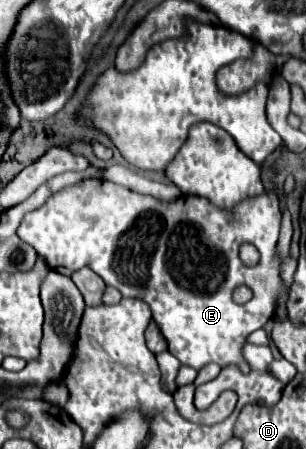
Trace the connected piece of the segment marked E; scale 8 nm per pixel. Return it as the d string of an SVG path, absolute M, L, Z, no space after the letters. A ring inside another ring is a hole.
M104 192L104 194L54 194L42 208L24 216L18 228L18 236L34 246L38 256L48 260L46 264L70 276L82 266L92 268L108 286L122 292L124 298L144 300L168 342L168 350L194 370L216 362L222 368L238 364L246 374L250 368L242 360L242 344L250 332L262 328L276 312L276 306L284 294L282 264L278 256L280 238L280 202L276 194L262 194L248 200L248 212L230 214L212 206L202 196L180 196L172 202L150 198L138 192ZM242 242L252 242L260 252L256 266L244 266L238 248ZM246 284L254 296L246 304L236 304L232 292L236 286Z

